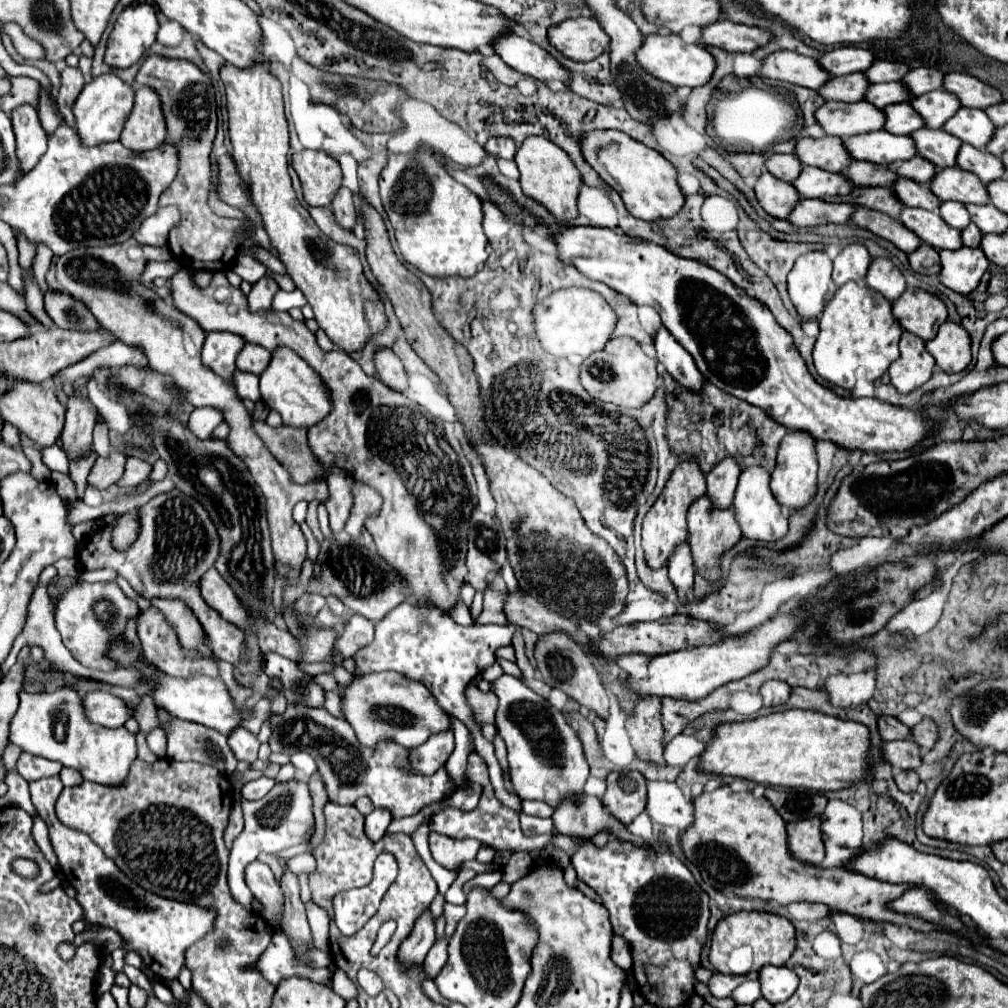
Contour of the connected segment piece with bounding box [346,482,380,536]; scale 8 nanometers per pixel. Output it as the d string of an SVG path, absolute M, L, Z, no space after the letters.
M354 482L354 506L352 506L352 514L346 522L346 532L350 536L358 536L360 528L364 526L364 518L378 512L380 508L380 498L374 490L370 490L366 484Z

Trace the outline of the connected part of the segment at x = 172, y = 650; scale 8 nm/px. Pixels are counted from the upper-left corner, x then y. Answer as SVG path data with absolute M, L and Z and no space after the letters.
M150 608L142 612L138 624L138 638L142 642L144 656L150 664L156 664L164 674L174 678L190 678L194 674L214 676L214 660L190 660L180 652L180 642L160 614L160 610Z

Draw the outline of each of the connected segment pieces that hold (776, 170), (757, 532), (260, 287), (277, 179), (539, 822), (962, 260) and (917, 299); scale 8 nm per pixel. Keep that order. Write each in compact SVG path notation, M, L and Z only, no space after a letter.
M772 154L766 160L766 170L784 182L794 182L802 172L802 164L794 154Z
M750 466L740 474L740 482L738 482L732 508L736 510L738 524L746 538L774 542L788 532L788 518L784 518L782 506L776 502L776 496L770 490L770 472L762 466Z
M262 276L252 292L248 294L248 306L252 312L260 312L260 310L270 310L272 308L272 300L276 296L276 292L280 290L278 282L272 276Z
M256 62L248 68L224 64L220 68L220 78L226 86L228 98L228 128L234 146L232 156L242 180L250 186L252 202L264 218L264 228L272 244L280 250L280 260L284 262L296 288L306 296L318 326L328 334L328 338L346 352L360 350L366 338L378 332L370 326L370 322L366 322L366 314L362 314L362 306L358 306L358 298L354 298L364 278L362 264L350 246L326 244L328 238L322 236L318 226L314 226L310 212L296 200L288 174L290 132L284 114L280 80L270 72L268 62Z
M520 814L520 824L522 824L522 832L526 836L534 836L534 834L554 834L554 822L552 818L536 818L536 816L528 816L528 814Z
M966 246L958 250L940 250L940 260L940 280L960 294L974 292L990 266L986 254L980 248Z
M912 286L892 302L892 312L904 330L920 336L922 340L934 338L940 324L948 320L948 308L936 294Z

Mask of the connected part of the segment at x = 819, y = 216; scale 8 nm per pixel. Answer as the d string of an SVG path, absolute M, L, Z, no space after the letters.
M806 198L806 200L800 200L800 204L796 206L796 210L792 210L788 220L798 228L828 224L828 222L844 224L852 218L856 208L858 206L852 202L836 204L836 202L826 202L820 198Z

